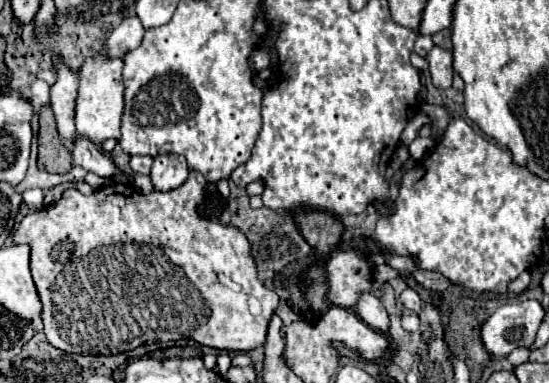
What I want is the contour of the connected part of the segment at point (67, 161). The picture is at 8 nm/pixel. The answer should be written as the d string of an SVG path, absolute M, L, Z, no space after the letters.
M43 105L39 111L39 169L49 173L69 173L71 171L71 153L59 139L55 117L49 105Z

